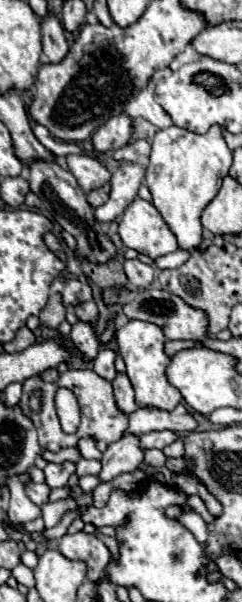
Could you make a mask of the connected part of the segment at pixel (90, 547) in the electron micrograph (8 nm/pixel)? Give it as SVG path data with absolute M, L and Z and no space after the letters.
M78 531L74 535L68 533L58 541L58 549L66 559L84 561L88 567L86 577L90 581L98 581L100 577L104 577L104 565L108 565L110 561L110 551L94 535L88 535L84 531Z

